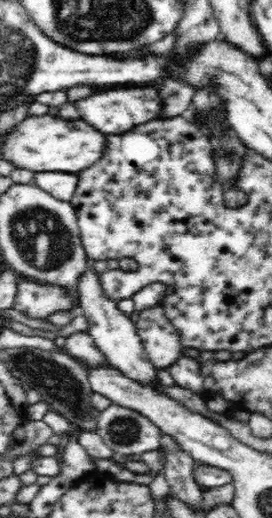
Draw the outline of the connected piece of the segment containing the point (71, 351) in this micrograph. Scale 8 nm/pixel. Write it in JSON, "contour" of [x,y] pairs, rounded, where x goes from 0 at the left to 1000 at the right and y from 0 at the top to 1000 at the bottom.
{"contour":[[[316,639],[246,649],[235,672],[254,687],[313,708],[408,708],[393,689],[357,672],[346,654]]]}

